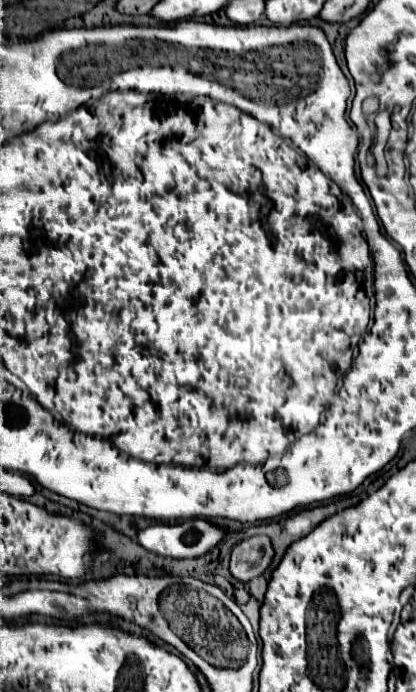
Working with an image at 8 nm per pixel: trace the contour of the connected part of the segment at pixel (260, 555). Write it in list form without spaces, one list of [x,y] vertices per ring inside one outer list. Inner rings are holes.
[[[252,536],[234,546],[232,560],[230,560],[230,572],[238,580],[248,582],[260,576],[272,562],[272,558],[274,558],[272,540],[268,536]]]

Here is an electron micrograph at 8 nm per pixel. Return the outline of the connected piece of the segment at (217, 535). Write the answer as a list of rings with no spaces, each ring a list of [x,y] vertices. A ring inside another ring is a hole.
[[[188,518],[178,524],[154,524],[138,534],[138,542],[160,556],[198,558],[218,546],[226,536],[222,526],[204,518]]]

